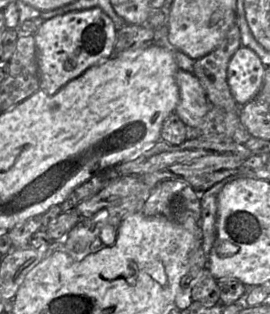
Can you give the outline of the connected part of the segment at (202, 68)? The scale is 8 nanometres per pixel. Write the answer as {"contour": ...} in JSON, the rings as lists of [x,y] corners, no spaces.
{"contour":[[[234,24],[217,48],[194,63],[193,73],[199,79],[210,105],[226,111],[239,111],[241,107],[235,102],[227,83],[229,61],[240,46],[240,29]]]}

